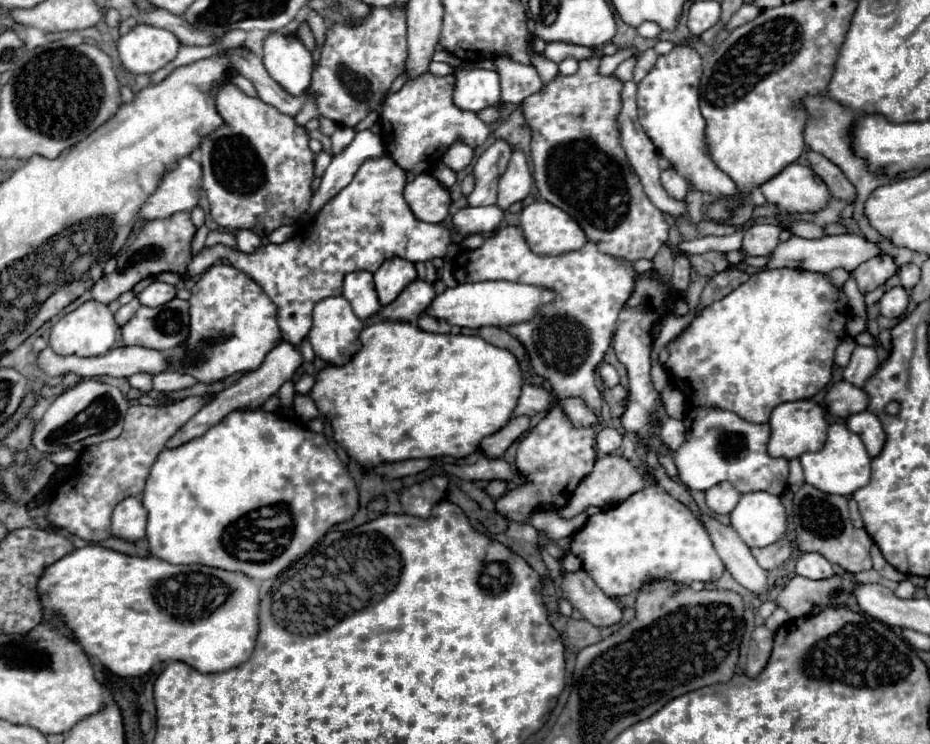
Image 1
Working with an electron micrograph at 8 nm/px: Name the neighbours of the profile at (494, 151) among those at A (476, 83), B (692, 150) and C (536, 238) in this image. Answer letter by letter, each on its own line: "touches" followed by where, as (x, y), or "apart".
A: apart
B: apart
C: apart

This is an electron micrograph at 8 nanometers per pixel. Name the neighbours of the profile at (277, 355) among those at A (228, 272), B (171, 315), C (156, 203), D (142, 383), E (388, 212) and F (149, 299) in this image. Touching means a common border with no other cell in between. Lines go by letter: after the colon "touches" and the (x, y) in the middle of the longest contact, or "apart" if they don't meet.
A: touches (264, 357)
B: apart
C: apart
D: apart
E: touches (290, 343)
F: apart

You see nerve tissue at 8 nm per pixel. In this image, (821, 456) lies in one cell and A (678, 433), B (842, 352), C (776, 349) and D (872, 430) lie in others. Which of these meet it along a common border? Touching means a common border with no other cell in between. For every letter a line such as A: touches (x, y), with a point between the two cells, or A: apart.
A: apart
B: apart
C: apart
D: touches (860, 439)

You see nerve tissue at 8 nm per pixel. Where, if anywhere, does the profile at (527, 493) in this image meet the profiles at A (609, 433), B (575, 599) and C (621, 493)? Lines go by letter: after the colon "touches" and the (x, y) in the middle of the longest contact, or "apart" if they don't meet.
A: touches (595, 442)
B: apart
C: touches (578, 484)

